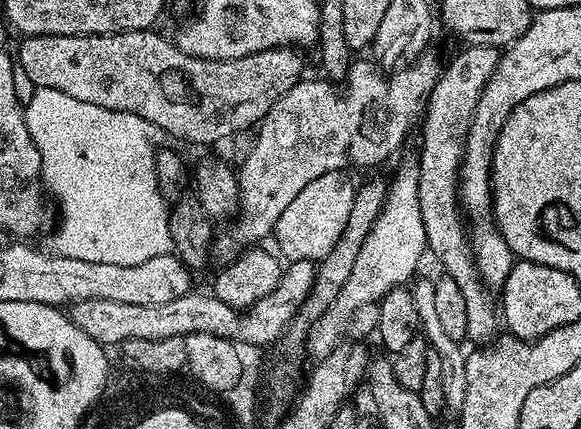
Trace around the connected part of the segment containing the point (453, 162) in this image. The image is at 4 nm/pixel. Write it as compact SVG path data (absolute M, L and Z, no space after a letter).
M475 44L472 46L467 46L463 48L463 52L459 53L457 57L454 58L453 62L449 65L447 64L442 71L440 79L437 80L437 85L433 87L433 93L429 96L427 101L427 109L423 114L423 125L425 124L425 130L421 138L421 156L419 155L419 163L421 165L421 170L419 172L419 206L423 210L423 224L427 230L427 248L439 263L442 264L445 269L443 269L444 275L455 278L455 282L459 285L459 290L463 293L463 299L465 305L467 305L467 337L470 341L474 340L474 345L485 346L490 343L498 335L499 329L497 329L497 324L499 328L499 308L491 297L490 289L486 288L485 283L481 280L481 275L477 269L476 264L473 262L473 245L471 243L470 233L467 231L467 220L463 215L463 209L459 199L459 181L461 179L461 163L463 162L463 154L465 153L465 147L467 146L467 134L471 130L471 122L475 118L475 108L479 106L479 96L483 94L483 86L488 82L490 74L495 70L495 66L501 61L501 52L496 48L488 48L486 44Z

